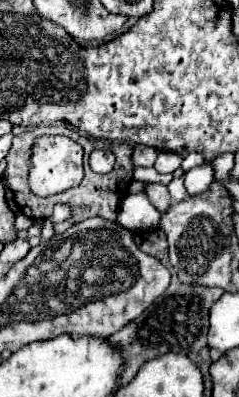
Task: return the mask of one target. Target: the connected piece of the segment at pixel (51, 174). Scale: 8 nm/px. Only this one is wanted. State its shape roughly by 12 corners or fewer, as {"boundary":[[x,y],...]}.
{"boundary":[[41,135],[29,157],[33,195],[51,197],[83,179],[83,147]]}

